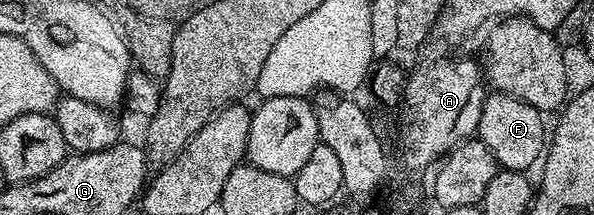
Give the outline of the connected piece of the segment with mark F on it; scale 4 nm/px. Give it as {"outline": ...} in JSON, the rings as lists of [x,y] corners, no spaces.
{"outline":[[[488,94],[483,100],[481,121],[477,138],[487,146],[489,153],[505,171],[530,172],[530,167],[540,162],[545,151],[545,131],[543,135],[544,112],[512,95]]]}

